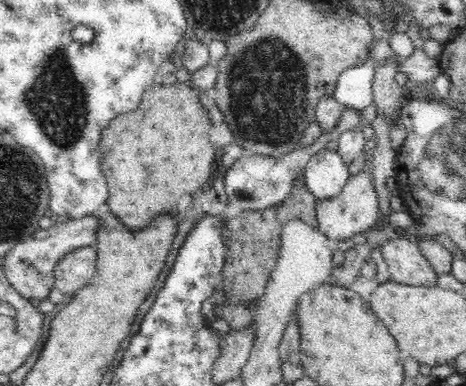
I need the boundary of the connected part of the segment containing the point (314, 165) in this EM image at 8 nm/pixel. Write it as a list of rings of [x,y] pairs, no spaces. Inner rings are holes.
[[[324,149],[306,164],[303,181],[317,200],[334,198],[351,177],[348,169],[340,154]]]

